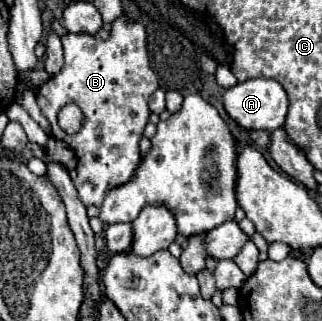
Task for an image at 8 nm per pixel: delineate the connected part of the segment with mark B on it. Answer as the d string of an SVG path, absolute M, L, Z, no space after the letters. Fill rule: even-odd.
M119 16L111 24L109 40L97 40L91 34L63 34L65 64L61 72L49 78L37 90L37 102L49 120L51 136L63 140L77 154L75 188L79 200L89 206L101 206L105 194L135 176L141 164L139 140L149 122L149 96L159 88L159 78L151 70L147 54L147 34L141 22ZM65 104L77 104L83 112L81 130L67 134L57 124L57 114Z

